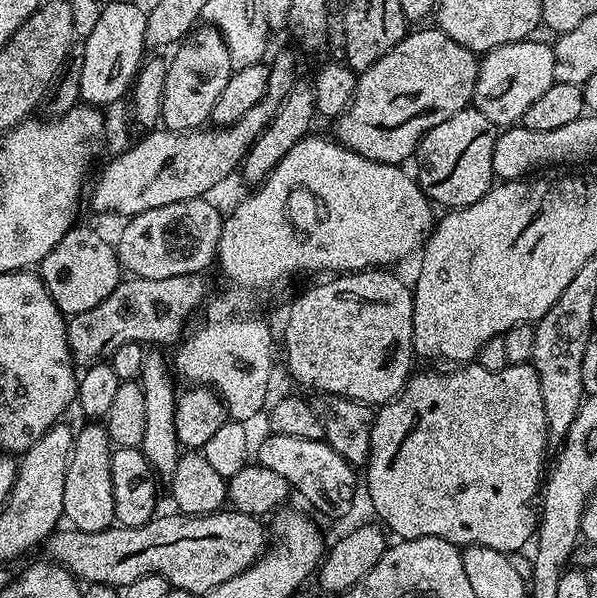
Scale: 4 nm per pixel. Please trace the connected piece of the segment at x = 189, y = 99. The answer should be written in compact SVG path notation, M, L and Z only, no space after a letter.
M199 24L174 47L173 53L175 53L175 59L167 62L162 125L168 130L198 130L206 123L203 122L206 118L210 119L214 115L221 91L224 90L225 84L229 84L229 76L233 73L229 60L229 48L225 44L223 34L216 26Z

